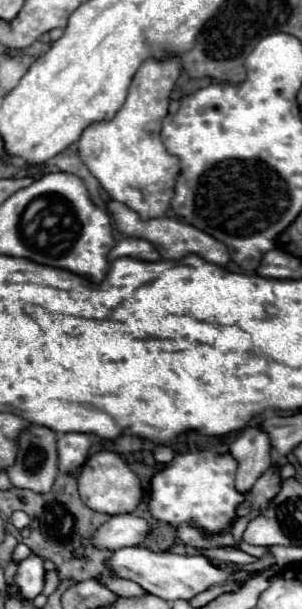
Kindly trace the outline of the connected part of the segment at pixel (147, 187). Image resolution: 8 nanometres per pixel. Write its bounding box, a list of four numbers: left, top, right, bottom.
[79,58,179,220]

